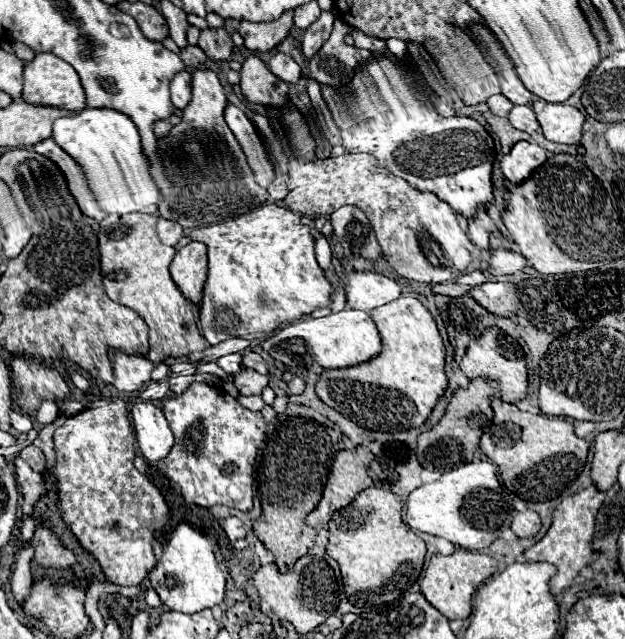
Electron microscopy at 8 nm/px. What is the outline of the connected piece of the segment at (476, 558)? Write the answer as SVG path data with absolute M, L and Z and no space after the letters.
M456 550L450 556L432 556L422 580L422 594L424 598L448 620L466 620L472 612L472 594L476 588L496 572L496 560L488 554Z

